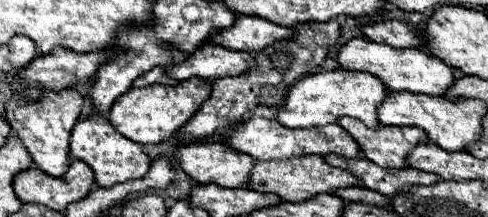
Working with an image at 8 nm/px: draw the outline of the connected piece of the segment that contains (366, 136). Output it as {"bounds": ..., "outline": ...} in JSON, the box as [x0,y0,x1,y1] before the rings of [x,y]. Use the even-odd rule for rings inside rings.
{"bounds":[339,119,427,169],"outline":[[[339,119],[339,125],[355,137],[365,157],[385,169],[407,167],[407,155],[419,141],[427,141],[427,135],[419,127],[379,127],[369,129],[359,119]]]}

